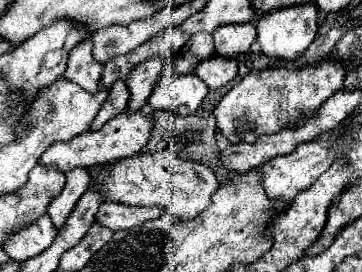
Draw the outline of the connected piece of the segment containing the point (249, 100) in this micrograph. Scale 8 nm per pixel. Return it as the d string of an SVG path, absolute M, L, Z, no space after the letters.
M332 57L300 69L268 67L262 71L250 71L218 101L214 109L218 131L230 143L254 143L260 135L276 133L284 127L292 127L302 117L314 115L320 105L342 87L344 67L340 67Z

